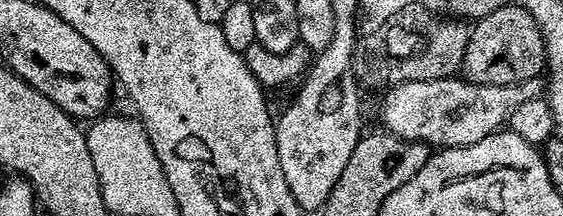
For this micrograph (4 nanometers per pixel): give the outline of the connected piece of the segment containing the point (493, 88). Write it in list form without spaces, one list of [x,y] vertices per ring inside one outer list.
[[[441,78],[439,81],[409,81],[404,82],[401,85],[392,87],[389,91],[389,106],[387,108],[387,114],[385,116],[387,122],[386,129],[396,135],[397,138],[401,138],[408,142],[422,142],[425,145],[435,148],[448,148],[450,146],[469,146],[471,143],[477,143],[481,139],[485,139],[487,135],[496,133],[508,119],[513,109],[520,105],[522,102],[528,101],[529,93],[527,94],[526,87],[523,86],[499,86],[499,85],[479,85],[474,82],[470,82],[463,78]]]

